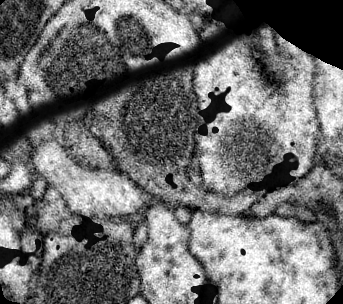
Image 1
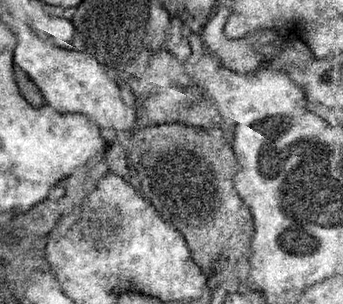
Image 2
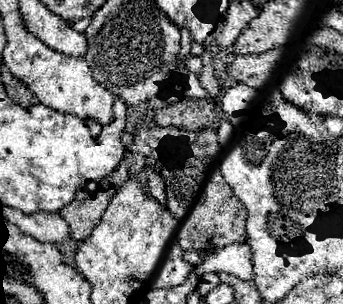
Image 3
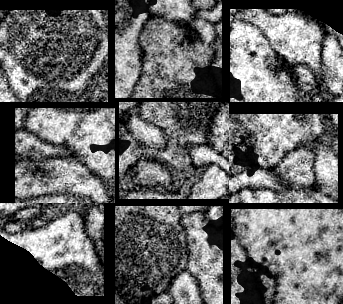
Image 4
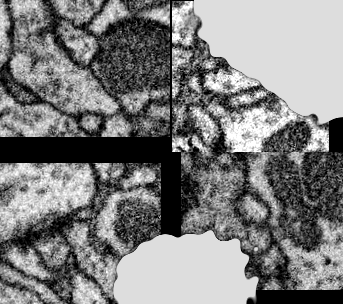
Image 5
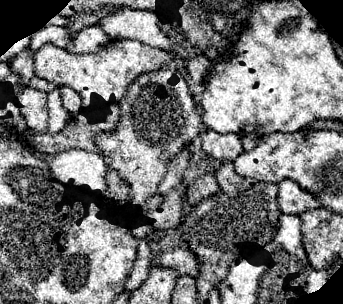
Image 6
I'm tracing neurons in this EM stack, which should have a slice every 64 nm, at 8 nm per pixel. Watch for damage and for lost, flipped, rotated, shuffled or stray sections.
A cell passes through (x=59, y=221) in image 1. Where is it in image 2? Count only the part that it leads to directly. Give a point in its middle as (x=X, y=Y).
(x=175, y=44)

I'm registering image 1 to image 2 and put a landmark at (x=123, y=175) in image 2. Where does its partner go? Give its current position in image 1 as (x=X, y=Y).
(x=198, y=175)

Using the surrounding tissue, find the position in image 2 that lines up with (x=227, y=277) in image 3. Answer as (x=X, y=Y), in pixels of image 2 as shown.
(x=238, y=288)

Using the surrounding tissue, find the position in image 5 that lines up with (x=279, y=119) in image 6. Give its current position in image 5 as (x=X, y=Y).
(x=50, y=120)

